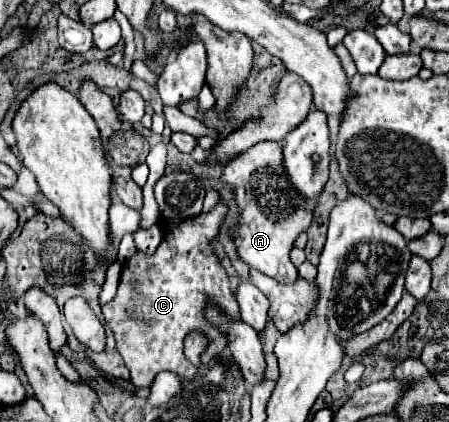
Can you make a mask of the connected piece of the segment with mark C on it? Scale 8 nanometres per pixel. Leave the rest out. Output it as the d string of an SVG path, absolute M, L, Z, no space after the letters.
M218 203L210 213L186 219L174 227L164 225L164 239L156 253L146 255L136 251L122 267L118 293L102 307L102 313L116 335L116 349L130 371L132 385L150 387L154 375L160 371L174 371L192 379L198 369L184 357L184 339L192 331L204 333L208 339L200 355L200 363L204 365L212 365L216 355L226 347L224 335L202 315L204 303L212 301L232 317L240 317L228 275L218 265L214 249L210 247L210 241L218 235L224 213L226 205Z

